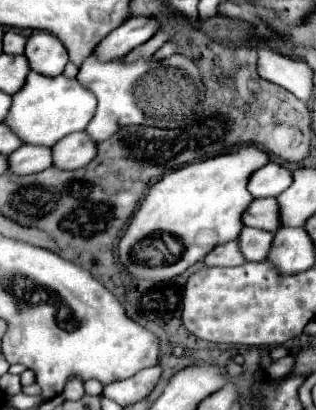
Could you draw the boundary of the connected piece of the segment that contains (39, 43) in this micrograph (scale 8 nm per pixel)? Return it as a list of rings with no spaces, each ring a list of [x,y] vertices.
[[[38,32],[28,38],[24,56],[28,58],[30,70],[42,76],[58,76],[68,64],[68,52],[62,42],[46,32]]]

